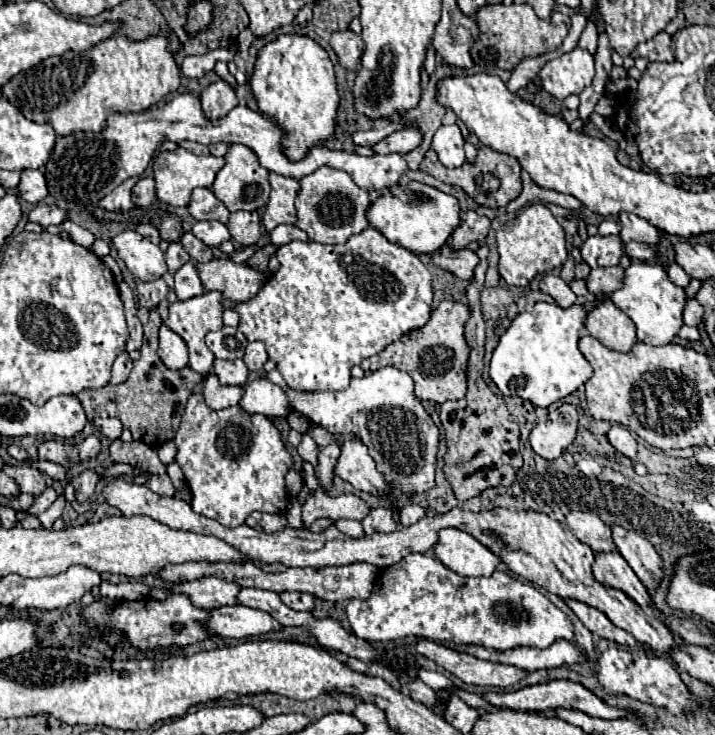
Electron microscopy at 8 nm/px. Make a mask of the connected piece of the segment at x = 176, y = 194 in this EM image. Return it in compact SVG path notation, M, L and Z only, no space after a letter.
M177 147L175 151L161 151L153 159L153 179L155 179L155 197L161 203L173 205L173 207L185 207L191 199L191 191L197 187L211 187L215 181L215 175L225 165L223 157L203 157L195 155L183 147Z

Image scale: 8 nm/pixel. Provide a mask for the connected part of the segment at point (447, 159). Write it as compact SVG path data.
M443 125L437 129L437 133L433 135L431 147L437 153L439 161L453 169L465 163L465 151L463 151L463 137L457 125Z

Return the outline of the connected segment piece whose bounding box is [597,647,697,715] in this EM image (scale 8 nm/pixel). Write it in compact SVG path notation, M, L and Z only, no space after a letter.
M609 647L599 657L597 677L609 695L629 695L633 699L665 707L673 715L679 715L681 711L697 709L697 705L689 697L685 683L679 679L673 663L667 657L657 657L657 655L647 657L647 655L639 655L635 651L635 659L633 659L633 653L627 649Z

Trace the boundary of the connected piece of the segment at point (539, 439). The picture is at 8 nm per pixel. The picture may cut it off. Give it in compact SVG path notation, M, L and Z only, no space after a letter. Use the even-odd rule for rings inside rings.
M569 403L549 407L549 417L537 423L529 435L529 443L543 459L557 459L575 439L577 433L577 411Z

